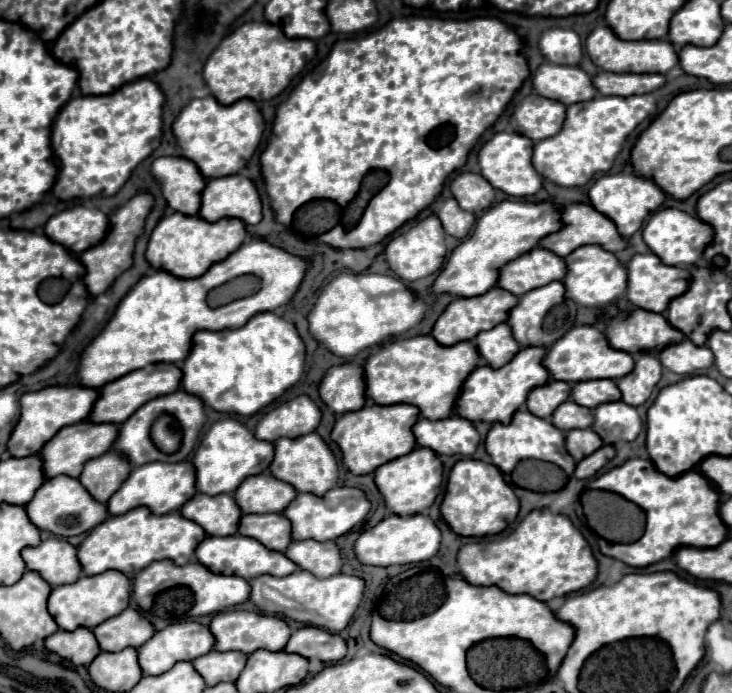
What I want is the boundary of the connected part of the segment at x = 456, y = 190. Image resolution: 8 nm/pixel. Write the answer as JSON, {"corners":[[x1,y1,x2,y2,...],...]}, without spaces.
{"corners":[[474,172,458,174,452,180,450,190,452,190,454,198,458,200,460,208,464,208,468,212,474,212,474,214,488,210,494,202,490,182,486,178,482,178,480,174,474,174]]}

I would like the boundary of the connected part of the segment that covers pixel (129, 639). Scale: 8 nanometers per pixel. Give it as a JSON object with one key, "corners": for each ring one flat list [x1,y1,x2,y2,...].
{"corners":[[126,608,122,614,96,626,92,632,102,652,120,652,128,646,140,648,146,640,152,638,154,628,138,610]]}

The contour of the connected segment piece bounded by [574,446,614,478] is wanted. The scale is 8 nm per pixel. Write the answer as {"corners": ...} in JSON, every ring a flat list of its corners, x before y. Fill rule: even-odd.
{"corners":[[602,446,600,450,596,450,594,454,586,456,584,460,580,460,576,464,574,476,576,478,590,478,594,476,606,462,610,462,614,458,614,446]]}

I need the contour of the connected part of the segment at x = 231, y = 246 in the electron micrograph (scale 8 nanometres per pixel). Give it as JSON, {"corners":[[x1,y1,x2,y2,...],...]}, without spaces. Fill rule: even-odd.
{"corners":[[178,212,164,216,150,234,146,260,152,268,170,272,176,278,200,278,212,264,222,262,236,252,246,238,244,222,238,218,222,218,220,222,204,222,200,216,180,216]]}

